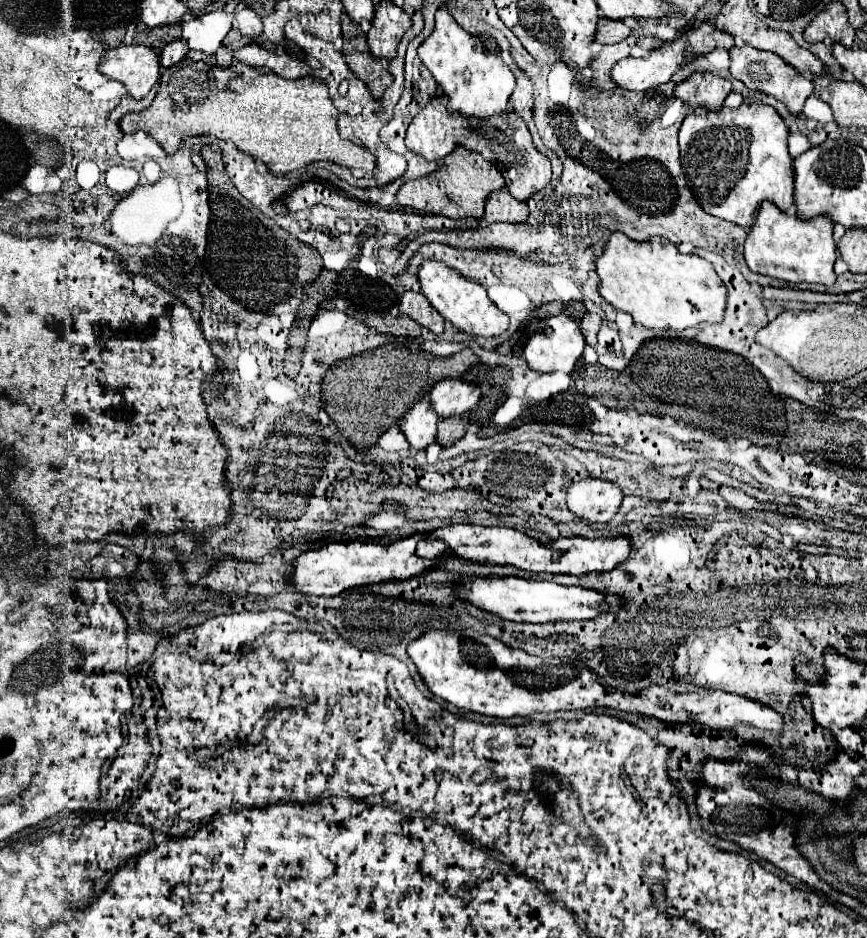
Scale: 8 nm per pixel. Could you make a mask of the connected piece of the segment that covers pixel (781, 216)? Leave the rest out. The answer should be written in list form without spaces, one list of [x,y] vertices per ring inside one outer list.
[[[763,202],[761,210],[751,226],[751,232],[745,240],[745,262],[751,272],[771,276],[777,280],[801,284],[801,282],[817,282],[825,286],[835,284],[835,242],[833,242],[833,222],[825,216],[817,216],[811,220],[799,220],[797,216],[789,216],[787,212],[777,210],[771,202]]]

